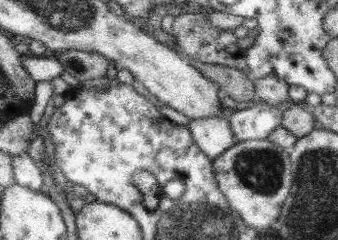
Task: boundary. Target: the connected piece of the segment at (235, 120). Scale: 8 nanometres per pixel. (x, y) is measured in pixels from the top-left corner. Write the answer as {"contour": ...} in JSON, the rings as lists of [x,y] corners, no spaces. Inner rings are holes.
{"contour":[[[257,101],[251,107],[233,110],[227,121],[235,135],[235,141],[245,139],[266,139],[267,134],[281,124],[282,110],[277,105]]]}

